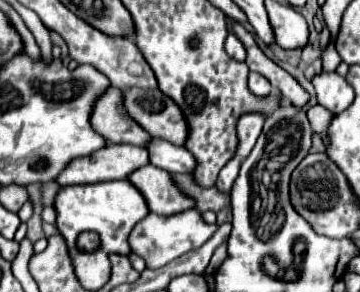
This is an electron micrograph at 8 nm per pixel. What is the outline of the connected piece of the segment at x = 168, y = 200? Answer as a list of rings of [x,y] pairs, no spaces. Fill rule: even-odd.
[[[152,164],[132,172],[128,180],[144,194],[148,208],[154,214],[170,216],[196,206],[196,200],[176,186],[170,172],[164,172],[162,168],[156,168]]]

